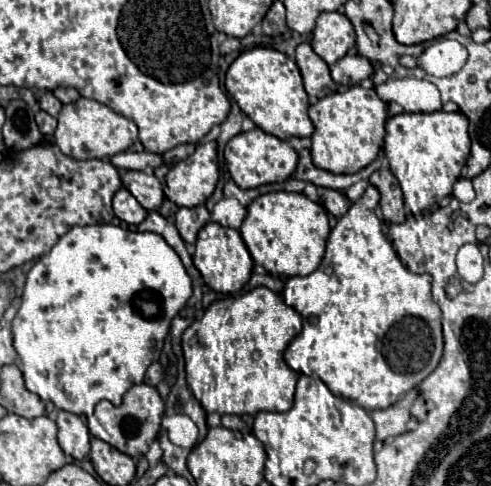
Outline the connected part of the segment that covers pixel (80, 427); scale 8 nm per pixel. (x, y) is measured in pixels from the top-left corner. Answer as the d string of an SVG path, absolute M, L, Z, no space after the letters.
M57 412L59 426L59 444L63 452L73 460L83 460L89 456L89 428L83 420L71 412Z

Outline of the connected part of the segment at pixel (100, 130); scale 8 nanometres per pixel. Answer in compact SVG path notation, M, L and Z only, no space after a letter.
M79 98L77 102L65 104L61 114L57 116L59 126L55 130L55 144L63 154L75 160L91 160L91 158L111 158L138 140L138 128L133 120L113 112L109 106L99 104L91 98Z

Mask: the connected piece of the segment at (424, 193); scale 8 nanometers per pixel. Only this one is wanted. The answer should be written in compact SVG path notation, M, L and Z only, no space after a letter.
M431 112L431 114L399 114L387 120L387 134L385 134L385 156L389 160L391 172L397 176L403 196L405 196L405 209L412 214L421 214L429 208L433 208L435 204L439 204L443 198L451 196L453 184L457 182L457 178L461 176L461 170L467 162L469 156L469 132L467 132L467 116L461 112Z

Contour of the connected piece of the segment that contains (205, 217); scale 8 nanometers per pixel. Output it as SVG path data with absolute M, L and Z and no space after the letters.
M205 204L195 206L195 208L179 208L179 212L175 214L175 226L181 234L181 238L189 244L195 244L197 240L197 232L211 220Z

